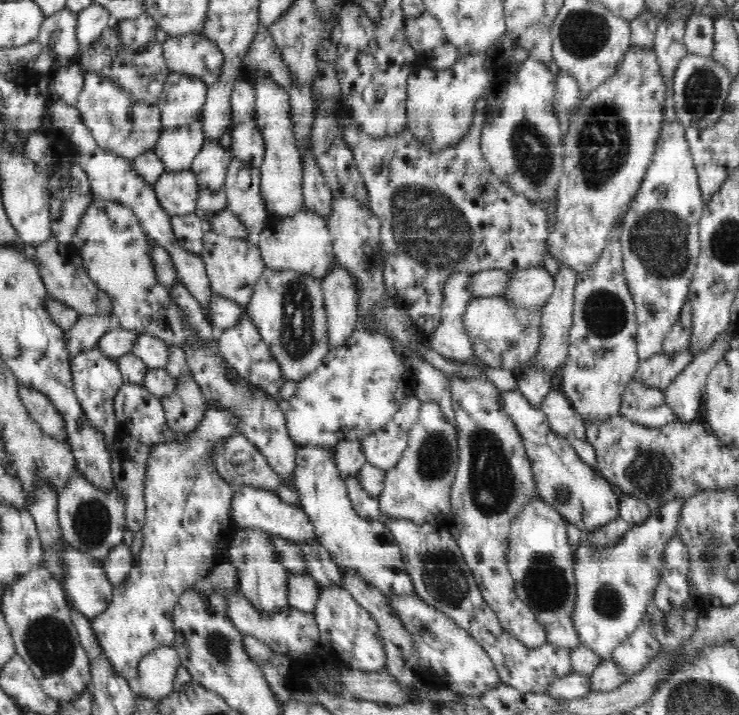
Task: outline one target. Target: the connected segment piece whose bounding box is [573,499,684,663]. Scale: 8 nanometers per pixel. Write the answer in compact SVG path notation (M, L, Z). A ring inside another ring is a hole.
M684 499L667 502L646 522L632 526L616 548L595 552L582 538L574 552L575 582L577 583L577 604L573 622L578 638L587 649L593 650L601 662L610 661L614 649L622 644L644 623L646 608L653 600L660 584L666 542L677 532Z

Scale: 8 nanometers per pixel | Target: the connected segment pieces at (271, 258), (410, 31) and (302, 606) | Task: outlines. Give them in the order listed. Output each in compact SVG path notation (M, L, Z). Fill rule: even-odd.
M305 206L294 217L270 224L256 237L265 268L272 270L294 270L303 276L313 277L324 283L324 278L333 271L335 252L330 230L325 220Z
M430 12L406 19L404 37L418 54L418 62L434 70L446 70L460 58L461 52L451 44L440 22Z
M292 573L287 578L289 607L303 613L314 612L320 586L305 573Z

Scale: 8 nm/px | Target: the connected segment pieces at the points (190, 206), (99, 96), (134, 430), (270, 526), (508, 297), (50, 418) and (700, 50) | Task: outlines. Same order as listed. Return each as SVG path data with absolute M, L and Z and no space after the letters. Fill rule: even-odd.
M190 170L165 172L153 184L159 205L170 217L184 216L195 211L198 198L198 183Z
M97 73L84 74L84 87L74 105L80 111L82 122L90 129L92 136L102 150L113 155L133 159L155 147L156 141L163 132L159 106L136 105L126 93L114 85L114 82L104 80Z
M124 383L124 386L118 390L114 401L114 412L118 422L120 422L120 431L125 432L141 444L154 446L174 443L175 441L180 442L186 438L186 434L176 434L167 426L161 399L150 394L143 384Z
M251 486L234 487L230 516L237 530L257 528L268 534L286 538L294 543L303 543L312 539L317 541L314 527L306 517L306 513L302 511L302 508L282 502L273 491L252 488Z
M540 265L511 273L500 296L511 305L511 308L537 312L549 301L554 287L554 277Z
M18 383L18 386L19 397L29 410L30 417L47 435L64 442L64 436L68 436L64 430L64 419L52 401L42 391L34 390L33 387L24 386L22 383Z
M711 13L692 15L685 24L684 44L690 54L710 57L715 41L714 18Z

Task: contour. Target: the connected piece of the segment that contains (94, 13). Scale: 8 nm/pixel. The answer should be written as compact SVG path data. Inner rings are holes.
M90 4L78 13L77 41L79 48L89 47L92 42L99 40L103 31L110 26L110 13L103 6Z

